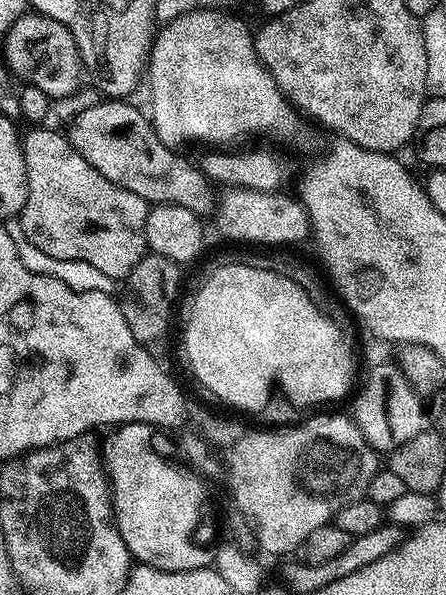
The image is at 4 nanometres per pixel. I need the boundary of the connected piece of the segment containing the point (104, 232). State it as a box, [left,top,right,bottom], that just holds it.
[18,125,150,280]

